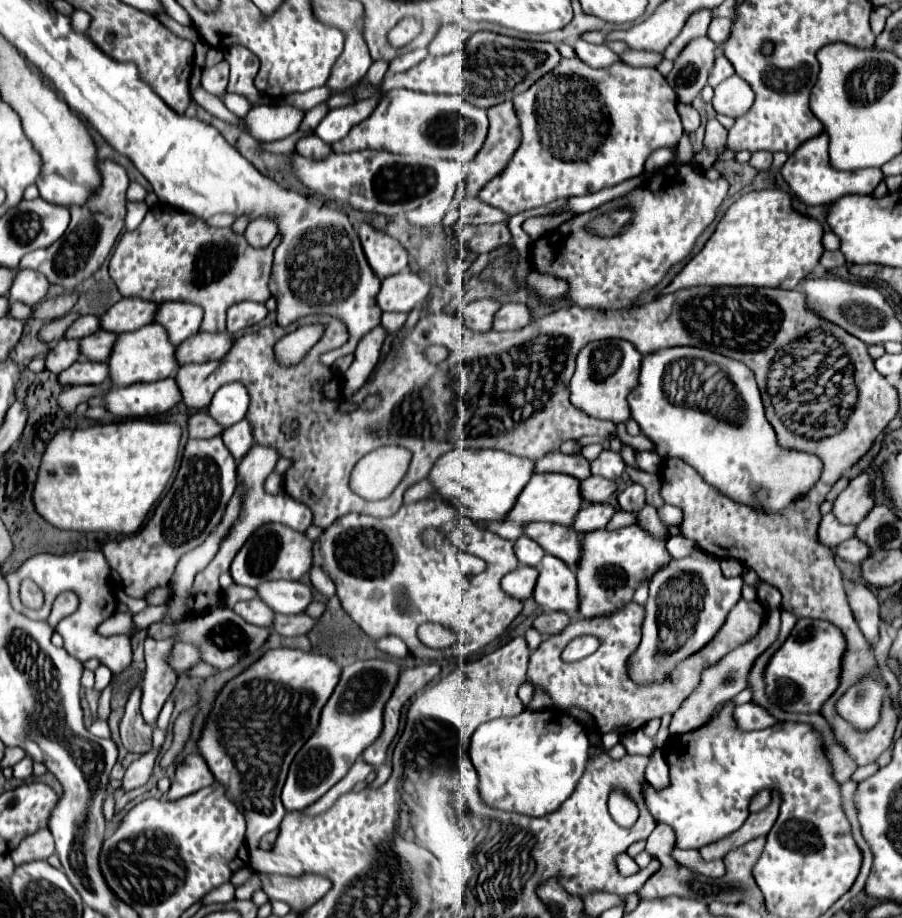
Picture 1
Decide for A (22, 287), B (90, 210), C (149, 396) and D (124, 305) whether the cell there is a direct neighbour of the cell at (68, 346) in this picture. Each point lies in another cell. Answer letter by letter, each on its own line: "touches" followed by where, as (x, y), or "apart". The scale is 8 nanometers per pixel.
A: apart
B: apart
C: apart
D: apart

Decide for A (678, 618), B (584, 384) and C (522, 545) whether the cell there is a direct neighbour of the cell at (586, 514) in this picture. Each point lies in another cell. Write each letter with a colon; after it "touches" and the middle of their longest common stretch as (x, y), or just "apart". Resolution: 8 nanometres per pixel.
A: apart
B: apart
C: apart

